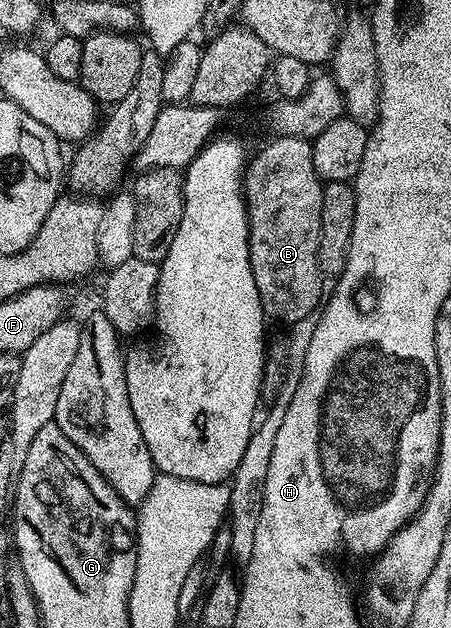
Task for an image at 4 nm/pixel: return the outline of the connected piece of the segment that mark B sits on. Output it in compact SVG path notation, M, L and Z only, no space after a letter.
M301 137L271 138L265 149L260 149L249 160L242 178L244 202L248 205L248 242L250 243L250 267L254 271L254 283L258 287L260 302L265 314L276 321L285 321L288 327L317 312L325 292L320 264L318 263L318 239L322 227L322 195L324 185L314 171L312 141Z

